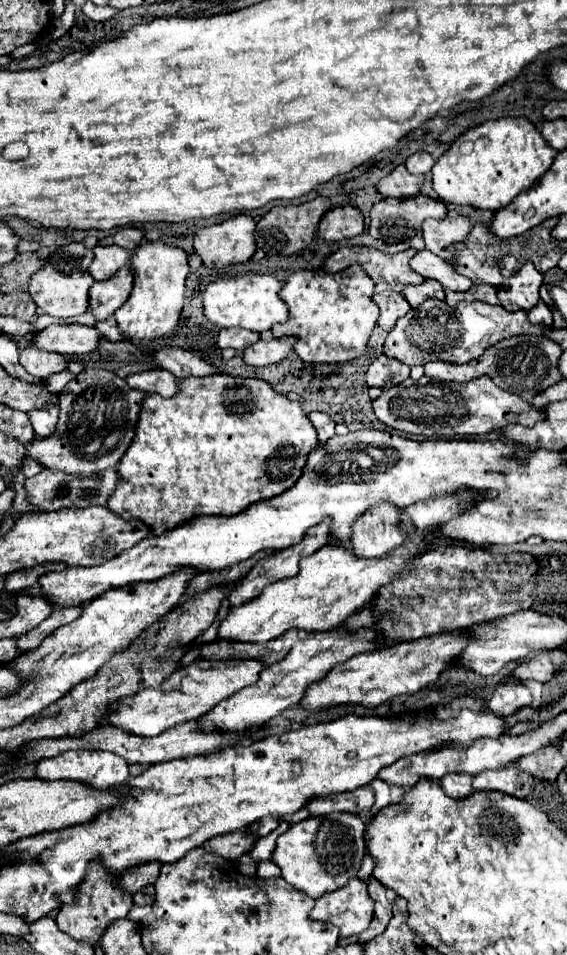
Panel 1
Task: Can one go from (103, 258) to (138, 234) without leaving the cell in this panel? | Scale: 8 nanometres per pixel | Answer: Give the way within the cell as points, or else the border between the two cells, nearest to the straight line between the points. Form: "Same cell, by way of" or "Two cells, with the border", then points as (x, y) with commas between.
Two cells, with the border (99, 244), (101, 246), (119, 245), (120, 247), (123, 247), (124, 249), (127, 249), (129, 252), (132, 253)

